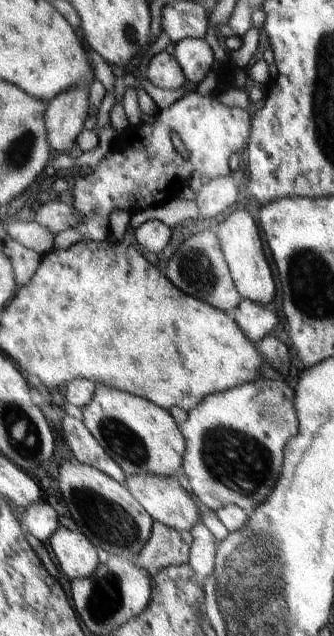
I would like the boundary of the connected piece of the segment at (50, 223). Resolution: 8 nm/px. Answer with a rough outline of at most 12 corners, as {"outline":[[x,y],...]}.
{"outline":[[50,201],[35,222],[55,237],[79,220],[69,204]]}

